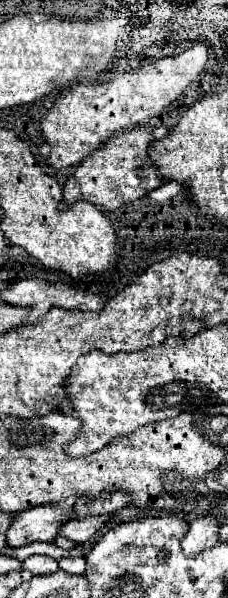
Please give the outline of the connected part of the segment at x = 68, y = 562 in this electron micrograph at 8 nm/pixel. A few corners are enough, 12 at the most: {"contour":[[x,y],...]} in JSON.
{"contour":[[83,557],[59,559],[59,569],[71,575],[85,575]]}

